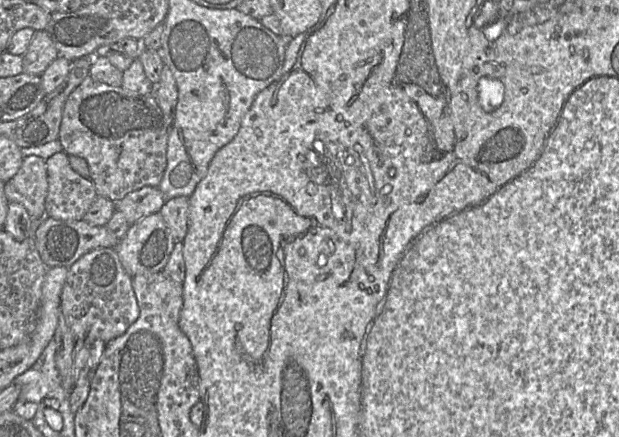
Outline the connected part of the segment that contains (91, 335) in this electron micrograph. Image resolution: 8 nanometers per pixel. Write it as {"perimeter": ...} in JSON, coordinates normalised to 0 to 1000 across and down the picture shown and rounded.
{"perimeter":[[[157,568],[110,613],[97,677],[97,714],[121,769],[144,792],[160,776],[174,785],[204,760],[225,723],[213,632],[197,609],[184,568]]]}

